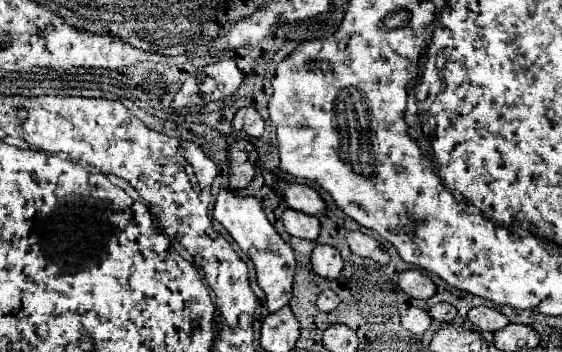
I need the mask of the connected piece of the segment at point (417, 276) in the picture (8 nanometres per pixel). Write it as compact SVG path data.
M404 271L400 275L400 287L414 299L430 299L436 293L434 281L422 271Z

